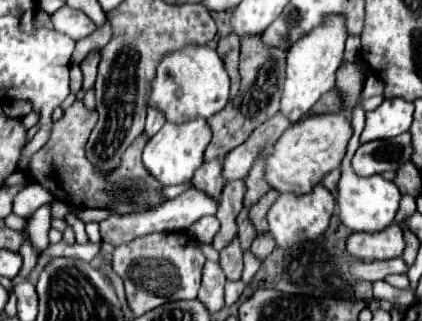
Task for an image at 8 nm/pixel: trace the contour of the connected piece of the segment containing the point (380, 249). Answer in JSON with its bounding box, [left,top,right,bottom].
[347,224,405,260]

